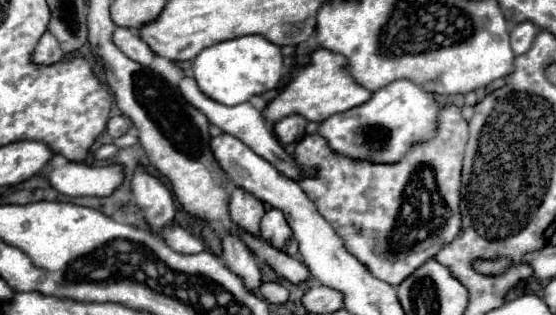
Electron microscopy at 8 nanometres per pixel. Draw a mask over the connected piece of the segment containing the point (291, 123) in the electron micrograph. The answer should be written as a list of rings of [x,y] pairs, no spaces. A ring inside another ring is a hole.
[[[287,115],[275,123],[275,135],[279,143],[293,143],[295,139],[303,139],[307,119],[301,115]]]

